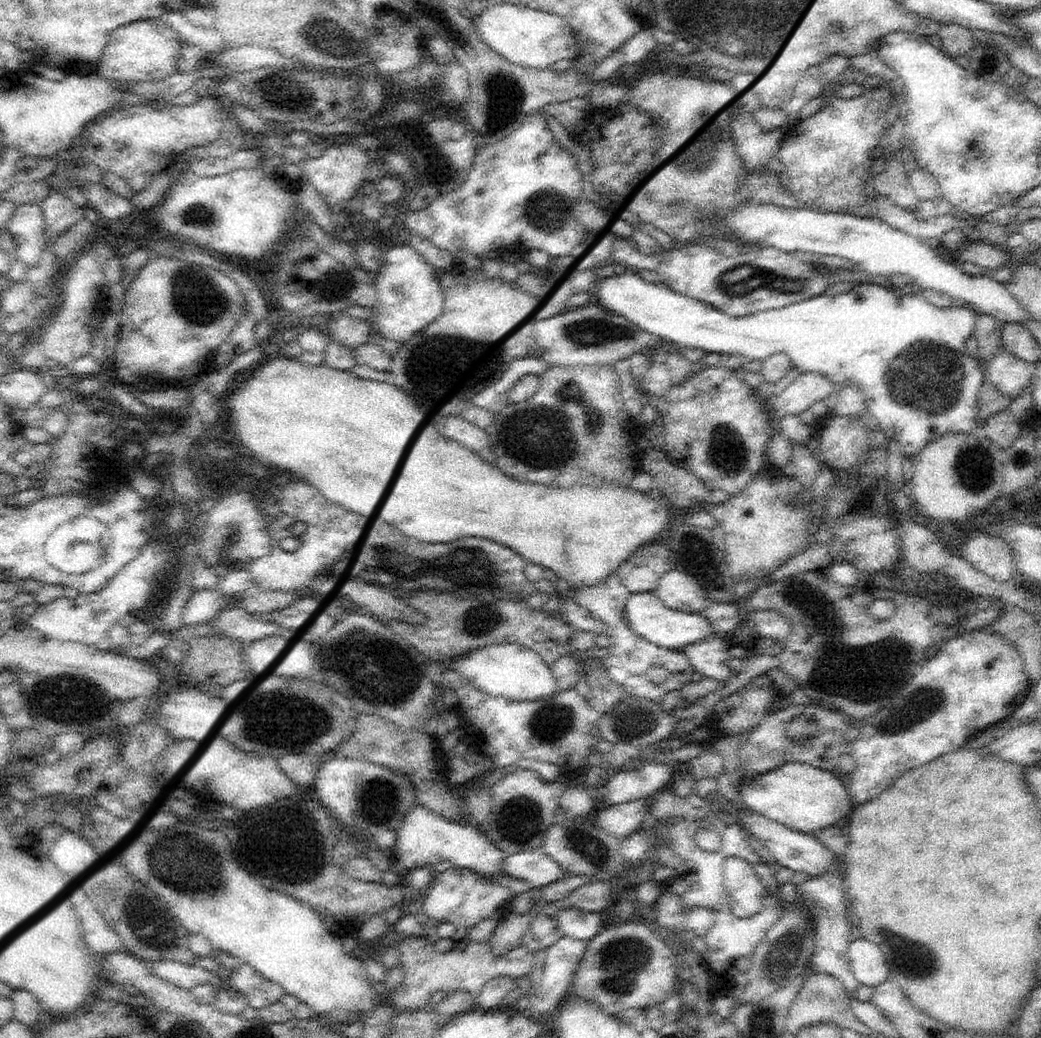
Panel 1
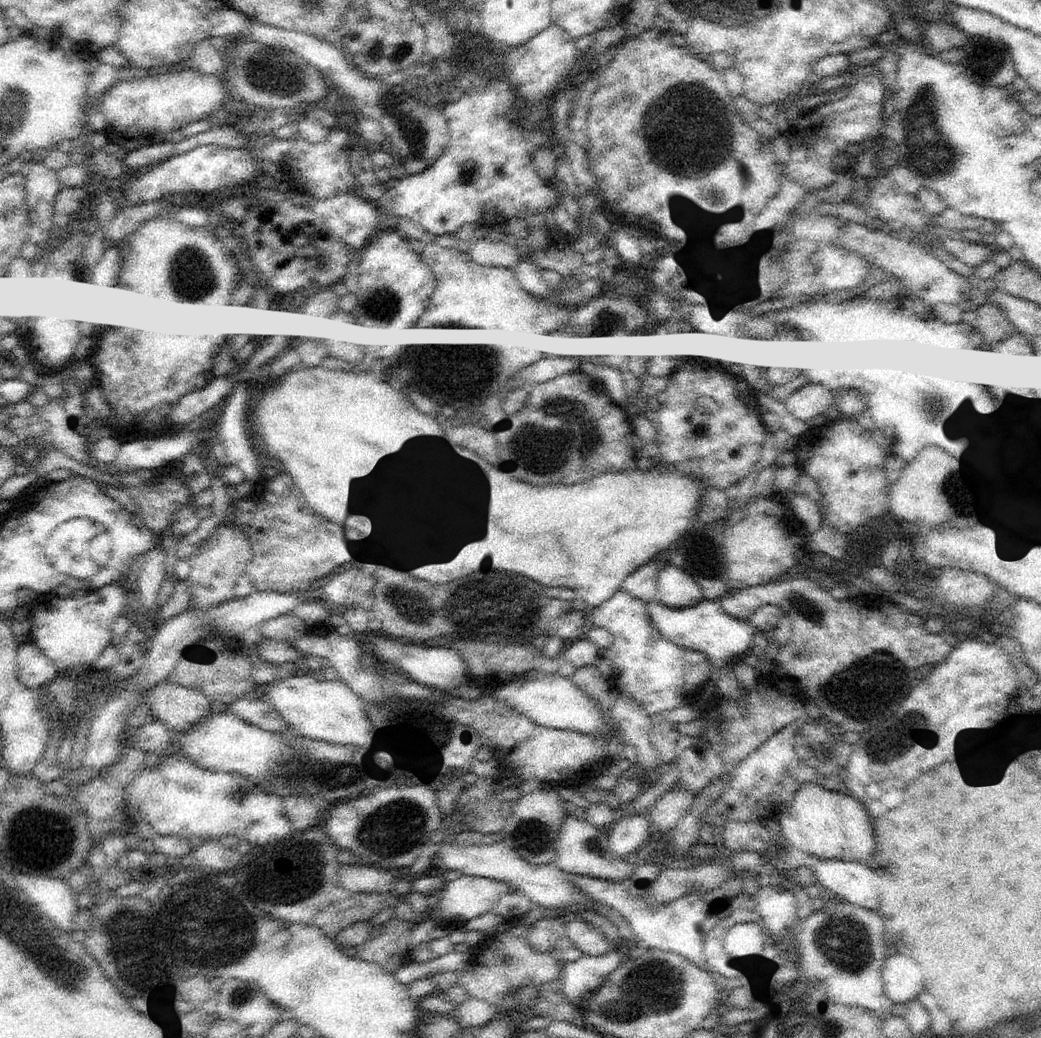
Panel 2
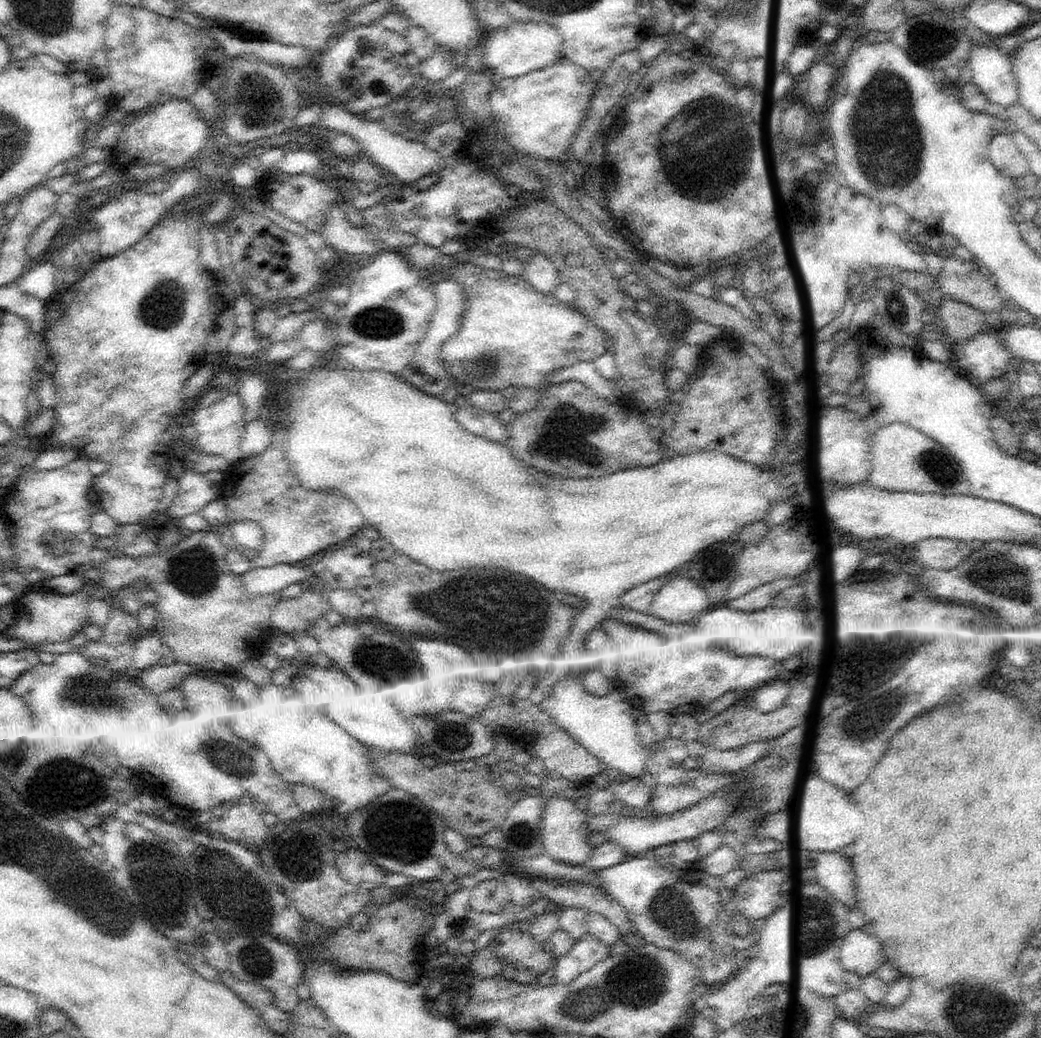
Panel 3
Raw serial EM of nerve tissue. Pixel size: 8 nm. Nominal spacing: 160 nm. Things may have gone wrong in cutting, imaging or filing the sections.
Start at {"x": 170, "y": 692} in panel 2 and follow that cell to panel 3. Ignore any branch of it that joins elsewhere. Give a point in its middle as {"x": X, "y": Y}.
{"x": 211, "y": 700}

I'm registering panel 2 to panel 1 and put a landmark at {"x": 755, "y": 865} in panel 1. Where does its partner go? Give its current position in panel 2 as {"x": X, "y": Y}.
{"x": 786, "y": 890}

